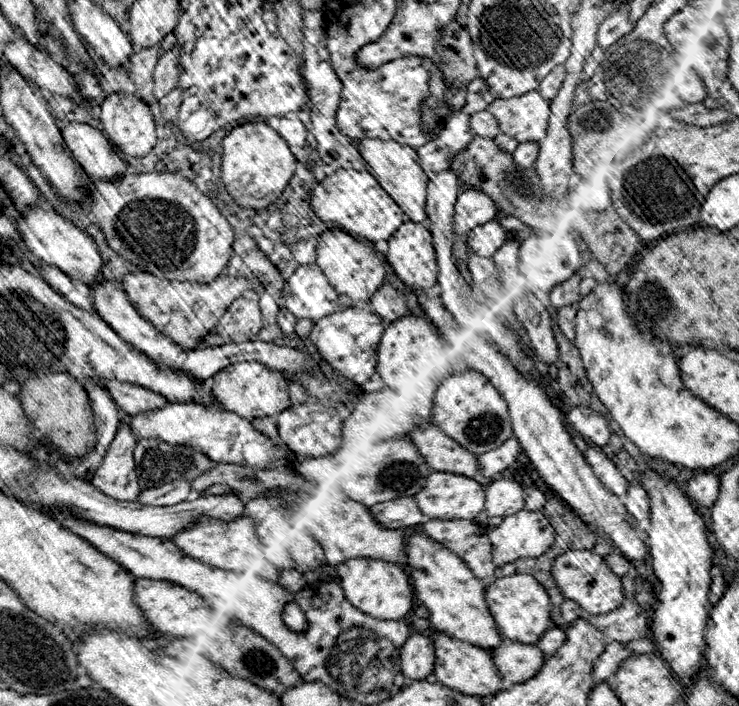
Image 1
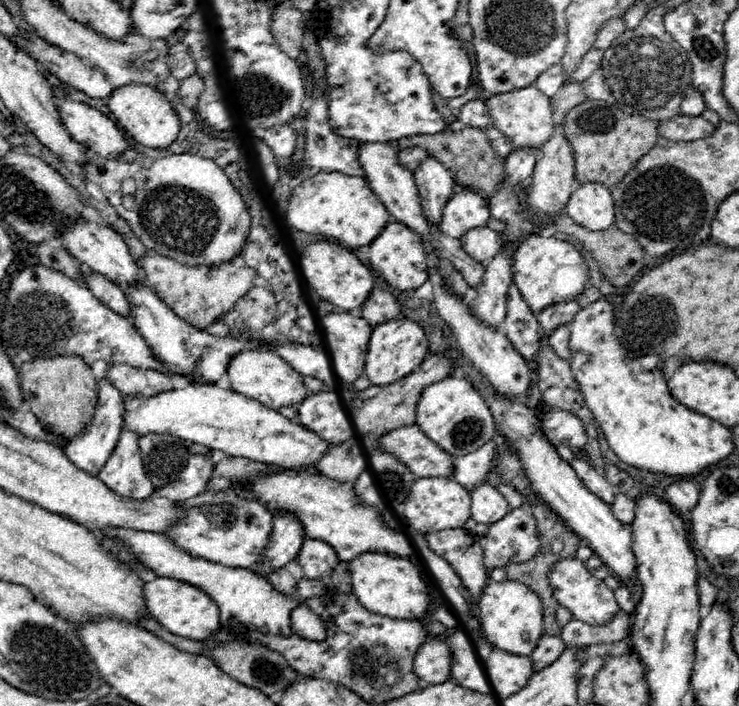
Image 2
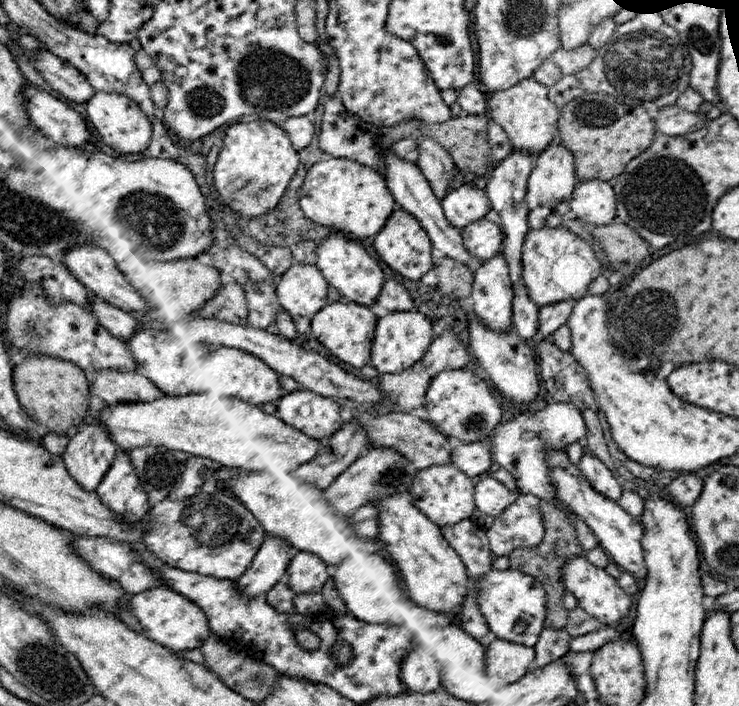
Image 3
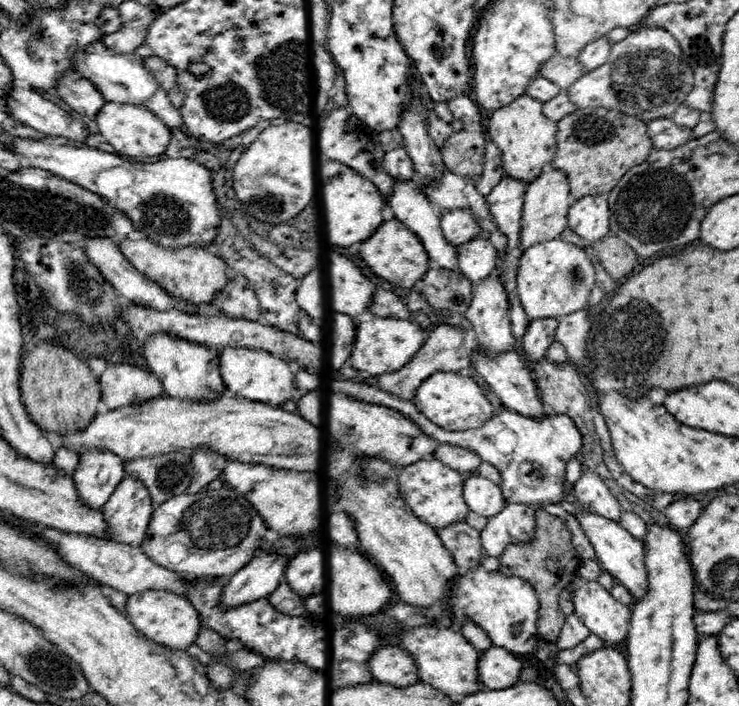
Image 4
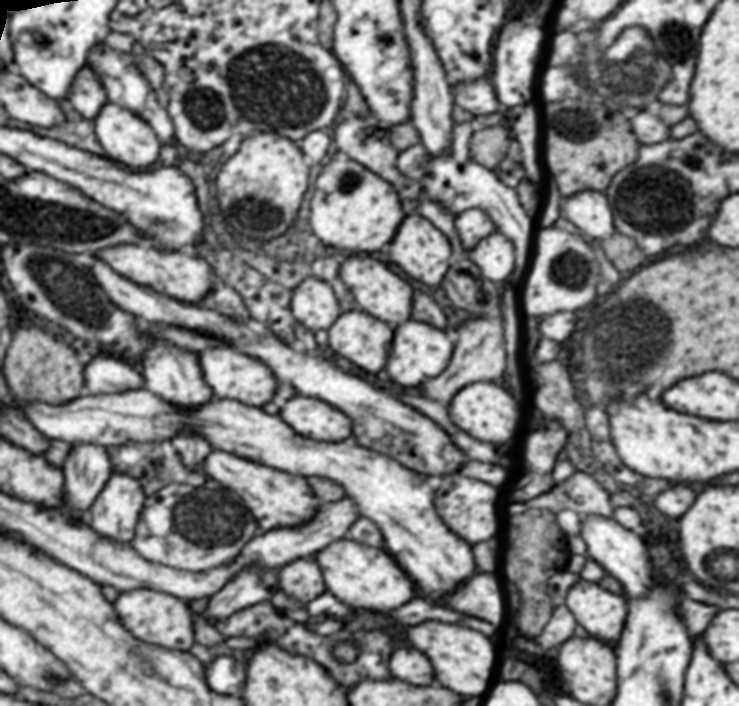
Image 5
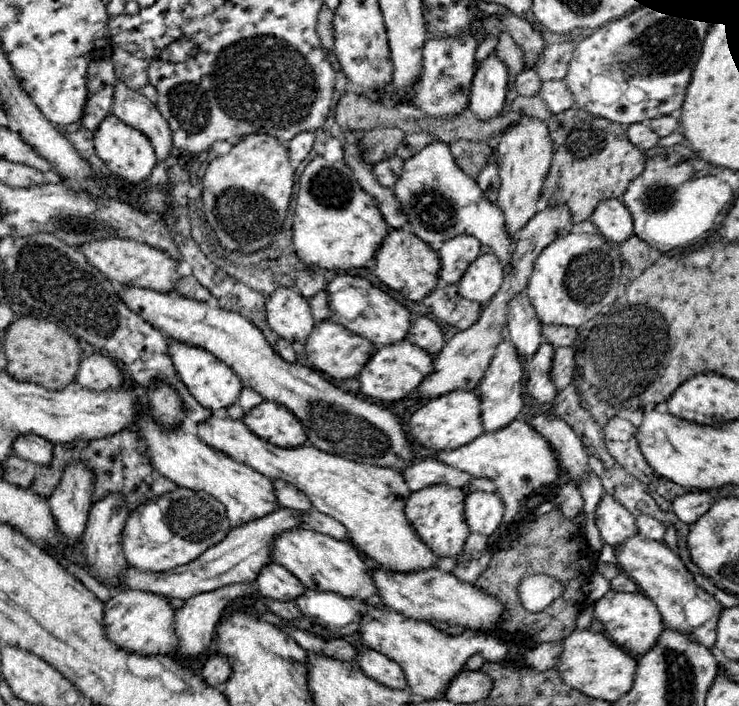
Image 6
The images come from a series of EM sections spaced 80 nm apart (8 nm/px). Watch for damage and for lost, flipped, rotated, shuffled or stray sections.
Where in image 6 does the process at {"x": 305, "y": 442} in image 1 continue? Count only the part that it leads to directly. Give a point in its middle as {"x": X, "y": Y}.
{"x": 274, "y": 424}

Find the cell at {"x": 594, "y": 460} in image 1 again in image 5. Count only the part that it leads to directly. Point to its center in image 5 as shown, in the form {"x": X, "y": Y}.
{"x": 582, "y": 494}

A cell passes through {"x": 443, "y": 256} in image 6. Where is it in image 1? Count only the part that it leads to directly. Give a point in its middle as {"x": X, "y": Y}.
{"x": 475, "y": 208}

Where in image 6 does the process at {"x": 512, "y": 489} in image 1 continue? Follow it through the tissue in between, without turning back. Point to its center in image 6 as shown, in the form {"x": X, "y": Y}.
{"x": 484, "y": 512}

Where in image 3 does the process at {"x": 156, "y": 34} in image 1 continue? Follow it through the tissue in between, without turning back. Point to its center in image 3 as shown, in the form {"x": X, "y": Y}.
{"x": 128, "y": 11}

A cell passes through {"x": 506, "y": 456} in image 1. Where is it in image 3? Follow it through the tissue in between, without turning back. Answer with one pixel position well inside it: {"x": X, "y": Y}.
{"x": 474, "y": 460}

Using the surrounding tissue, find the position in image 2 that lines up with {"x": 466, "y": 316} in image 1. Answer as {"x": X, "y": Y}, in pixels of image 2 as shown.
{"x": 454, "y": 314}

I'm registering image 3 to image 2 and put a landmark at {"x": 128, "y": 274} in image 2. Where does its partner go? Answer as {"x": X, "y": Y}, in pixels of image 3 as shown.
{"x": 116, "y": 286}

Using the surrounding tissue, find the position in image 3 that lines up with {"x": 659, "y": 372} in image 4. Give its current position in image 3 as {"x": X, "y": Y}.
{"x": 665, "y": 356}

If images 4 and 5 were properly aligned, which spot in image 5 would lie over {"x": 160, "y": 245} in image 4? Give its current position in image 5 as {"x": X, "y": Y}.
{"x": 153, "y": 255}

